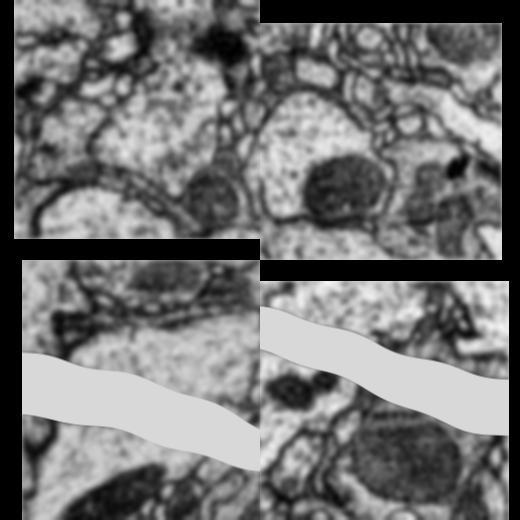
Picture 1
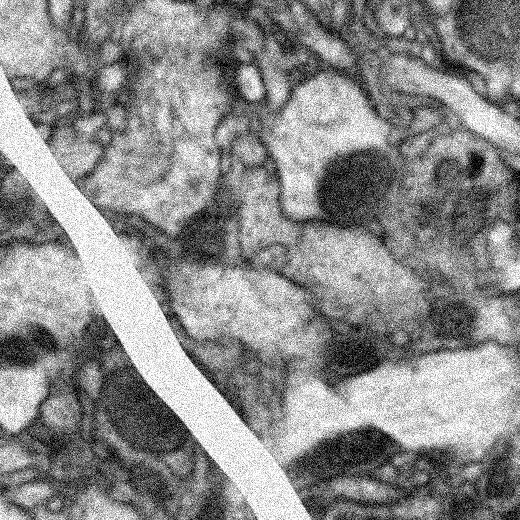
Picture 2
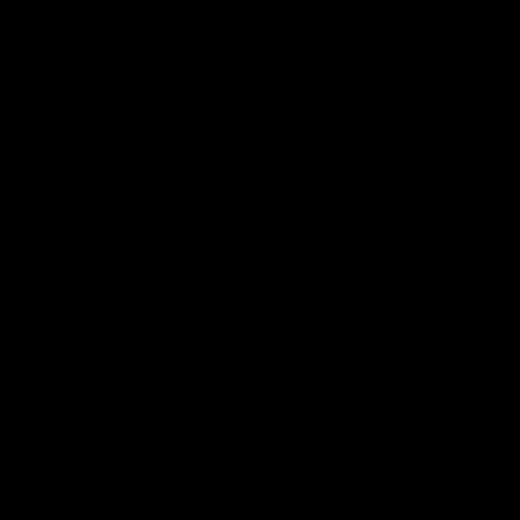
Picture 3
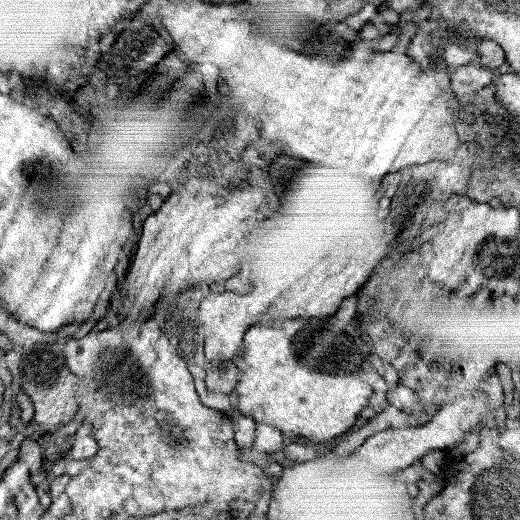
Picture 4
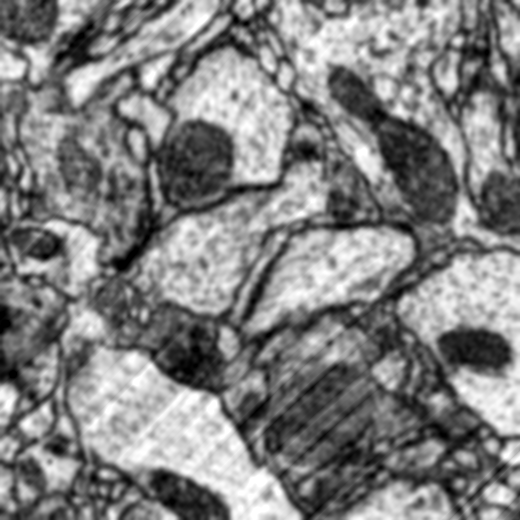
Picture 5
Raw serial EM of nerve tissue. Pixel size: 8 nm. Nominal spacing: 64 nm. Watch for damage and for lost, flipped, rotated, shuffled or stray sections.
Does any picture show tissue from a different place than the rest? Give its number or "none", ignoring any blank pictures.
none

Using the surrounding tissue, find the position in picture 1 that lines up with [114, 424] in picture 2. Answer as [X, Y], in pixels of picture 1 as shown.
[355, 467]

